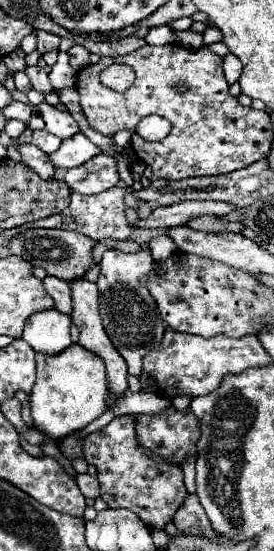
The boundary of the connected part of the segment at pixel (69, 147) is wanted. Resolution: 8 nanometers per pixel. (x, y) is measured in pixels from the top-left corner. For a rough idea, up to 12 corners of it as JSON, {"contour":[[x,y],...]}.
{"contour":[[81,132],[49,156],[55,168],[75,168],[101,154]]}

